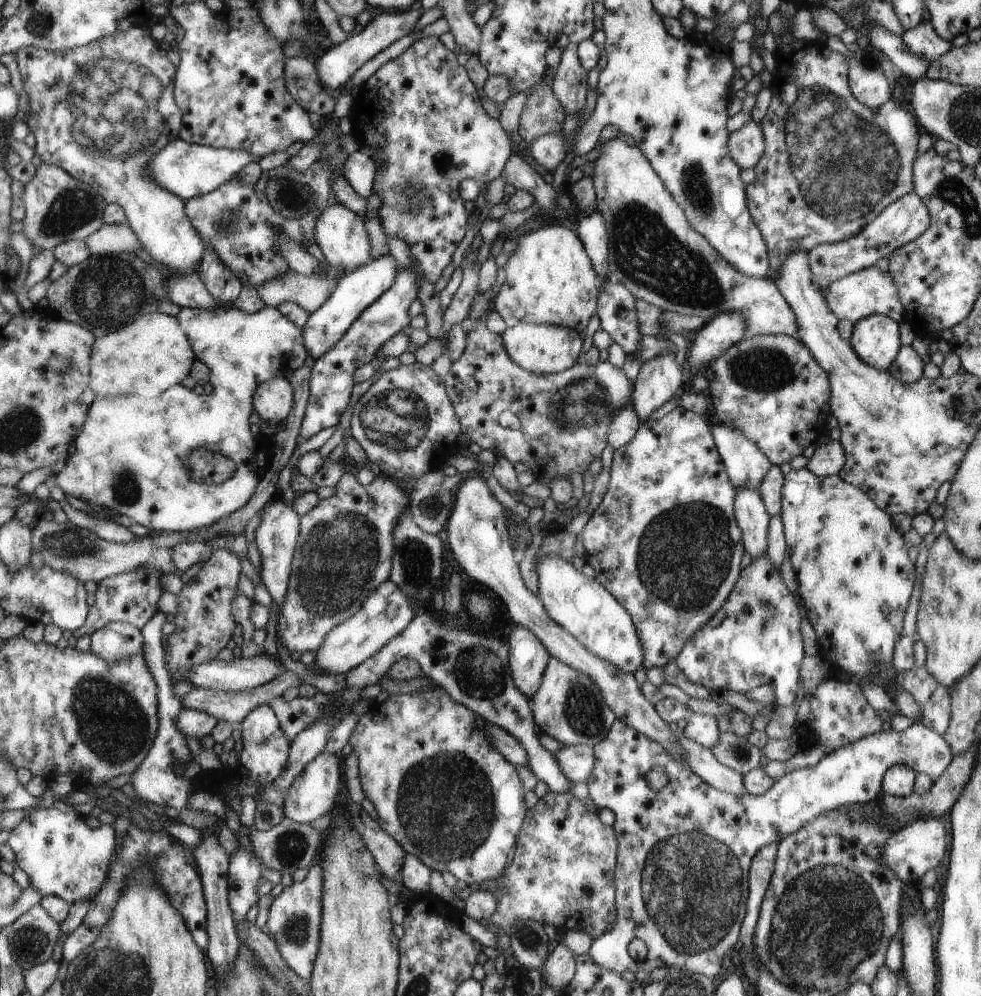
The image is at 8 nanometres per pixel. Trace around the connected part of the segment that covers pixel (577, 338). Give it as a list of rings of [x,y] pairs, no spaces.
[[[521,322],[506,328],[500,335],[511,360],[523,370],[538,375],[556,373],[573,366],[576,363],[577,354],[581,352],[581,346],[583,346],[581,334],[577,334],[575,329],[564,326],[532,325]]]

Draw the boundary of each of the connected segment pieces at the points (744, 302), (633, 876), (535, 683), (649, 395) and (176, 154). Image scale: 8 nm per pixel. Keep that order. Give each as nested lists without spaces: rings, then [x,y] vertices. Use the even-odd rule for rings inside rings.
[[[613,137],[600,144],[593,161],[592,175],[596,210],[601,213],[608,233],[608,267],[612,279],[621,283],[637,300],[657,306],[661,311],[709,318],[727,311],[740,312],[746,318],[742,338],[755,335],[791,335],[796,338],[798,323],[794,311],[772,278],[748,277],[732,267],[703,235],[693,230],[685,212],[674,201],[650,162],[636,145],[630,146]]]
[[[618,719],[603,740],[592,747],[595,764],[585,780],[588,797],[598,810],[607,808],[613,812],[612,827],[615,834],[619,834],[619,866],[615,867],[615,906],[619,906],[619,918],[615,918],[611,930],[591,941],[587,954],[599,966],[619,974],[623,970],[649,972],[653,968],[667,966],[709,978],[719,972],[725,952],[741,940],[739,924],[742,924],[746,912],[750,862],[759,848],[777,844],[811,817],[831,812],[838,806],[877,801],[882,777],[895,763],[934,779],[941,776],[943,769],[953,760],[953,752],[942,735],[921,723],[912,722],[901,731],[882,730],[833,749],[814,766],[786,772],[765,793],[753,796],[747,792],[729,794],[709,786],[687,765],[683,766],[663,750],[659,743]],[[652,766],[663,767],[668,776],[667,784],[657,792],[648,787],[644,777]],[[633,938],[645,943],[647,952],[641,961],[627,955],[626,946]]]
[[[525,627],[515,628],[507,640],[509,674],[515,688],[529,700],[542,682],[550,653]]]
[[[661,353],[640,364],[633,382],[631,402],[640,421],[673,397],[682,383],[681,370],[674,353]]]
[[[175,138],[148,164],[147,176],[155,179],[163,188],[189,201],[190,198],[210,193],[230,181],[247,165],[257,163],[259,158],[239,149],[215,148],[188,143]]]

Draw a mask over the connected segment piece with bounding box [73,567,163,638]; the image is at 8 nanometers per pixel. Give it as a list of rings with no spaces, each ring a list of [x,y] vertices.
[[[148,567],[113,575],[98,583],[98,590],[91,598],[92,605],[85,624],[78,628],[73,635],[81,638],[83,634],[92,635],[96,630],[102,629],[106,624],[115,621],[123,621],[134,624],[137,628],[143,628],[159,611],[159,598],[163,594],[163,588],[159,584],[161,571],[153,571]]]

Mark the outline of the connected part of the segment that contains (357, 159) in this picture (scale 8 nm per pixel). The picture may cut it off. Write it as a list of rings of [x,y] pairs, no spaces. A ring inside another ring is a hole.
[[[356,150],[347,156],[342,175],[354,187],[354,191],[366,199],[372,193],[372,182],[375,171],[375,160],[369,155]]]

